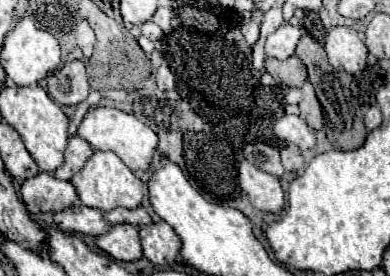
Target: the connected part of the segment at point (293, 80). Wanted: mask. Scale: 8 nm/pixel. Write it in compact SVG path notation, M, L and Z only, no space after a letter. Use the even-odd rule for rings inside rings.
M295 55L287 59L265 57L265 71L271 73L277 83L287 87L301 87L307 81L307 69Z

